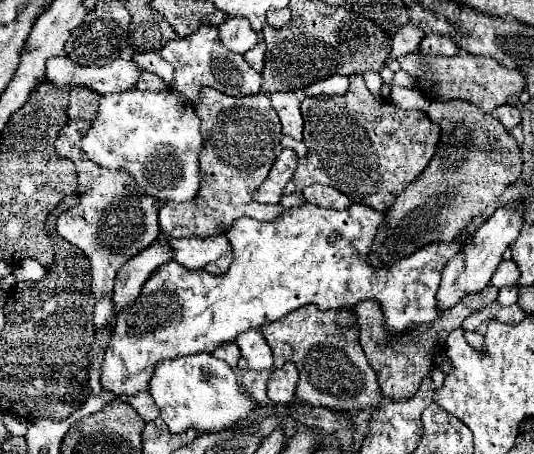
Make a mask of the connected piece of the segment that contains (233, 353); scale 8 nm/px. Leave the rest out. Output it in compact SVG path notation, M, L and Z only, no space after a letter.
M228 342L228 344L220 346L220 348L216 348L212 354L214 354L216 358L220 358L220 360L228 362L228 366L230 366L230 368L236 368L236 366L238 366L238 360L240 360L240 350L238 350L236 342Z

